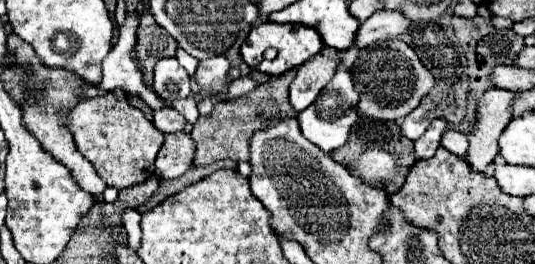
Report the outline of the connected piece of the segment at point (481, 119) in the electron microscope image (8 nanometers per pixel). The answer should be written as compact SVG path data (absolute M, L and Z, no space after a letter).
M490 88L484 92L484 96L478 98L476 122L474 128L468 132L470 146L464 156L474 172L484 174L488 164L492 164L498 156L496 138L502 134L504 126L508 124L508 118L512 118L512 98L514 92L502 88Z

